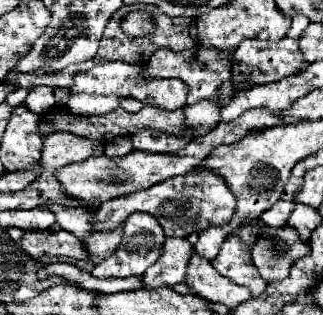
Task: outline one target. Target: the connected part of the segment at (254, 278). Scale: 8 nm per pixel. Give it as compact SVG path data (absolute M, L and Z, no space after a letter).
M252 219L252 223L236 229L222 244L218 257L210 261L220 275L228 277L238 285L246 285L252 291L252 297L262 295L268 285L256 271L250 255L249 246L256 243L260 235L262 225L258 219Z

